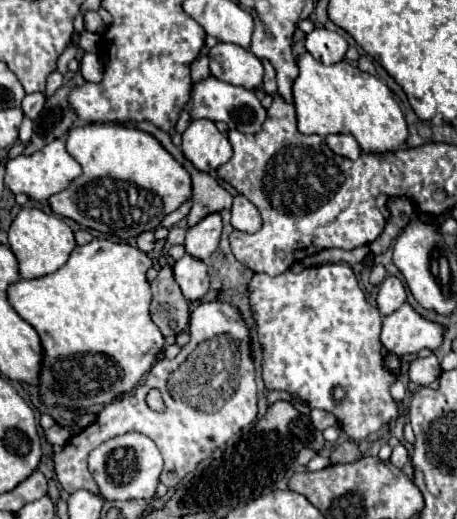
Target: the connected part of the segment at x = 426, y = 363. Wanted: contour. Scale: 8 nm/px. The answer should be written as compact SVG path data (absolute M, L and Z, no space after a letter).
M434 354L426 356L426 358L416 358L410 362L410 370L408 376L414 384L418 386L430 386L434 380L438 380L440 376L440 362L436 360Z

